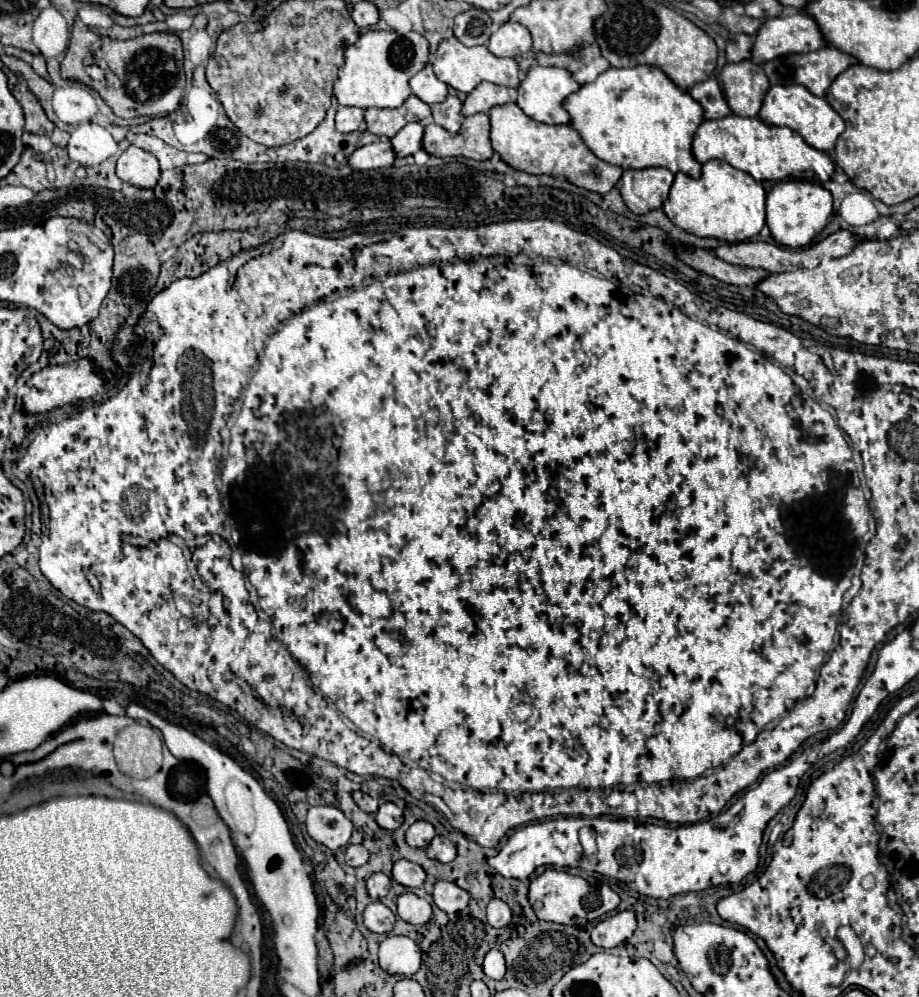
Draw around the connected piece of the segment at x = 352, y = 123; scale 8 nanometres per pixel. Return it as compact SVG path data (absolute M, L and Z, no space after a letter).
M338 105L338 113L336 113L336 129L338 131L342 131L342 133L358 131L362 121L364 121L364 111L362 109Z

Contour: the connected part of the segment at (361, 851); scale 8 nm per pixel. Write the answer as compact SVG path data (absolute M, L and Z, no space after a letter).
M350 845L350 847L346 849L346 863L348 863L350 867L360 867L360 865L364 865L364 863L368 861L368 857L370 857L370 853L366 851L364 845Z

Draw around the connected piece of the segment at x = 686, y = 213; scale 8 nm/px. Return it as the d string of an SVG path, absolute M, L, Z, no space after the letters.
M712 159L702 165L702 175L698 179L676 173L662 210L672 223L692 235L740 243L752 239L764 227L765 201L766 191L761 182L754 181L752 175L734 169L724 161Z

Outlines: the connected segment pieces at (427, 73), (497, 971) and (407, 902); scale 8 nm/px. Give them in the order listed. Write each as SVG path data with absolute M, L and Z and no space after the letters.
M426 65L410 79L410 89L412 89L412 95L416 95L428 105L442 103L448 95L448 85L438 81L438 77L432 71L432 65Z
M490 949L484 957L484 973L490 977L490 979L496 979L500 981L506 973L506 965L504 965L504 955L498 951L498 949Z
M402 893L396 899L396 905L398 905L398 915L412 925L424 925L432 917L430 903L422 897L418 897L416 893Z

